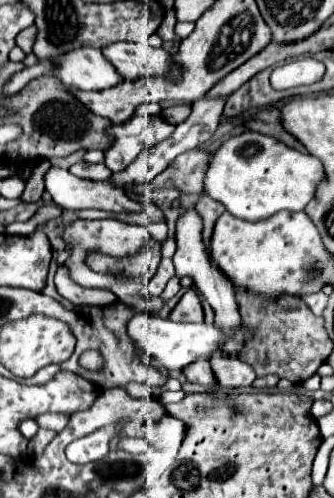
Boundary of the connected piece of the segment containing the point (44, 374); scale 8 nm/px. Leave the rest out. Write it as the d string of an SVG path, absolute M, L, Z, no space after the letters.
M59 367L57 369L41 369L33 377L29 377L29 379L21 379L21 383L25 383L25 385L41 385L41 383L51 381L57 371L59 371Z

